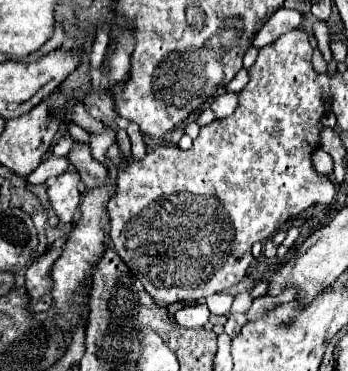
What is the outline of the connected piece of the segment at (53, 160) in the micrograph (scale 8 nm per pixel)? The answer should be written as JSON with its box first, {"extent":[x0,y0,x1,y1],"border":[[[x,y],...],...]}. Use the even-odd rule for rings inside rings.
{"extent":[28,156,70,186],"border":[[[50,156],[48,160],[42,160],[40,162],[40,166],[34,170],[34,172],[30,172],[28,174],[28,184],[32,184],[32,186],[38,186],[38,184],[44,184],[48,178],[54,178],[54,176],[58,176],[58,174],[62,174],[62,172],[66,172],[66,168],[68,168],[70,164],[68,164],[68,160],[66,158],[56,158],[56,156]]]}

